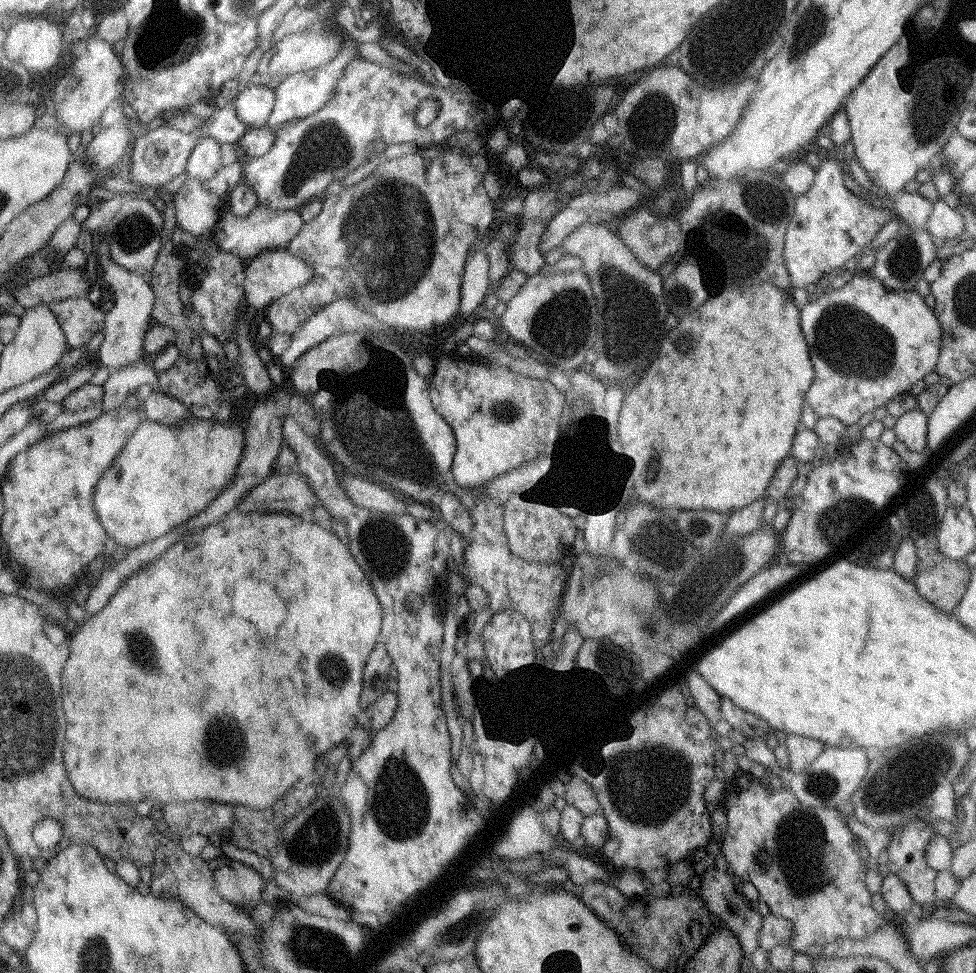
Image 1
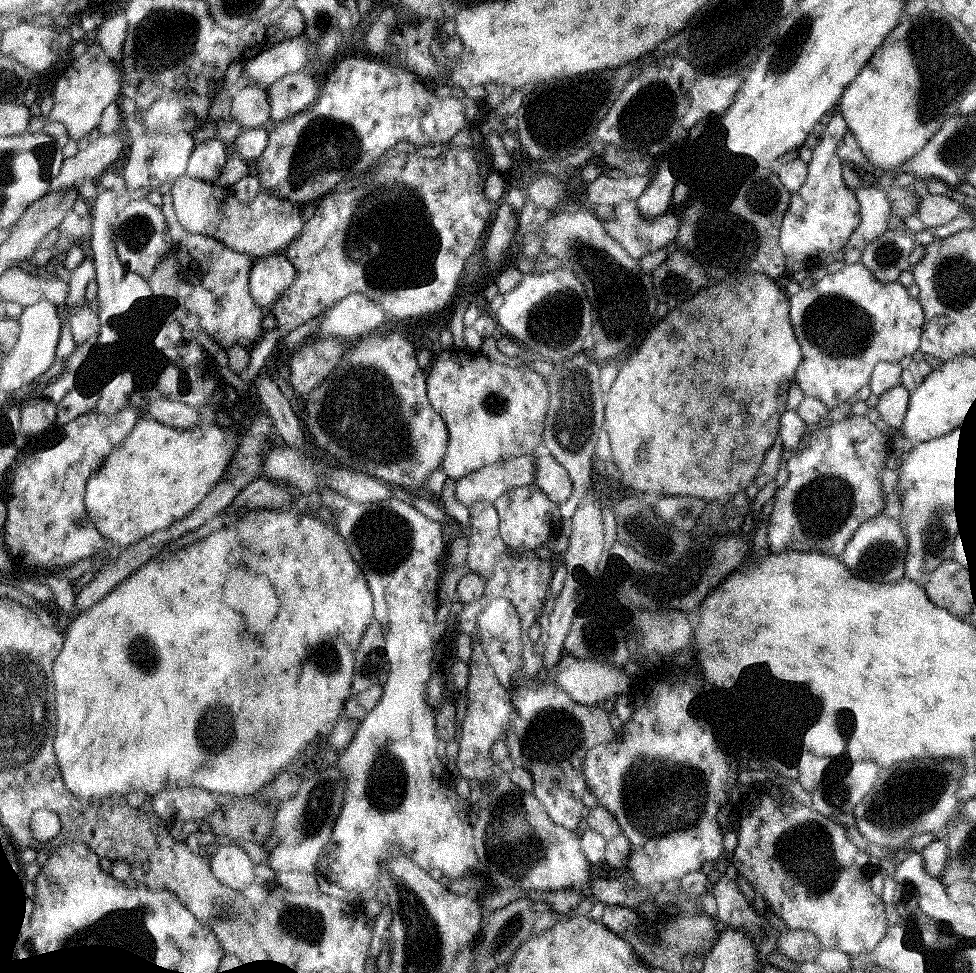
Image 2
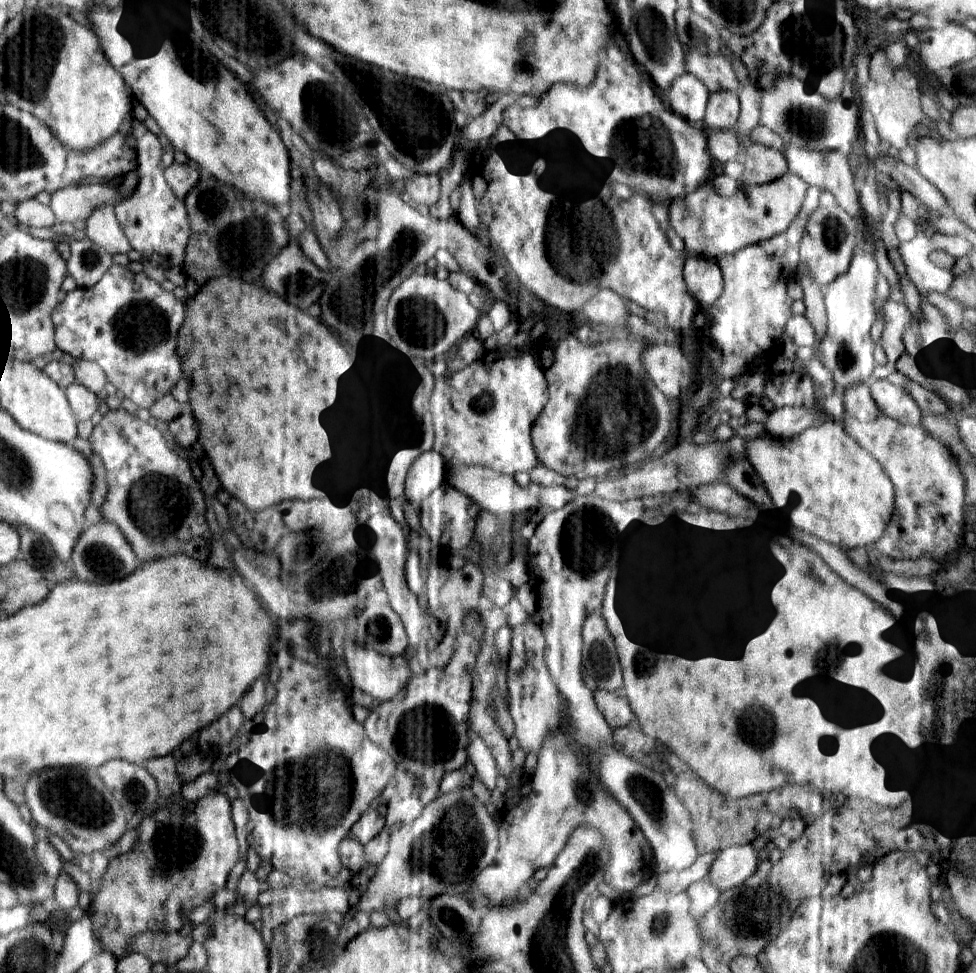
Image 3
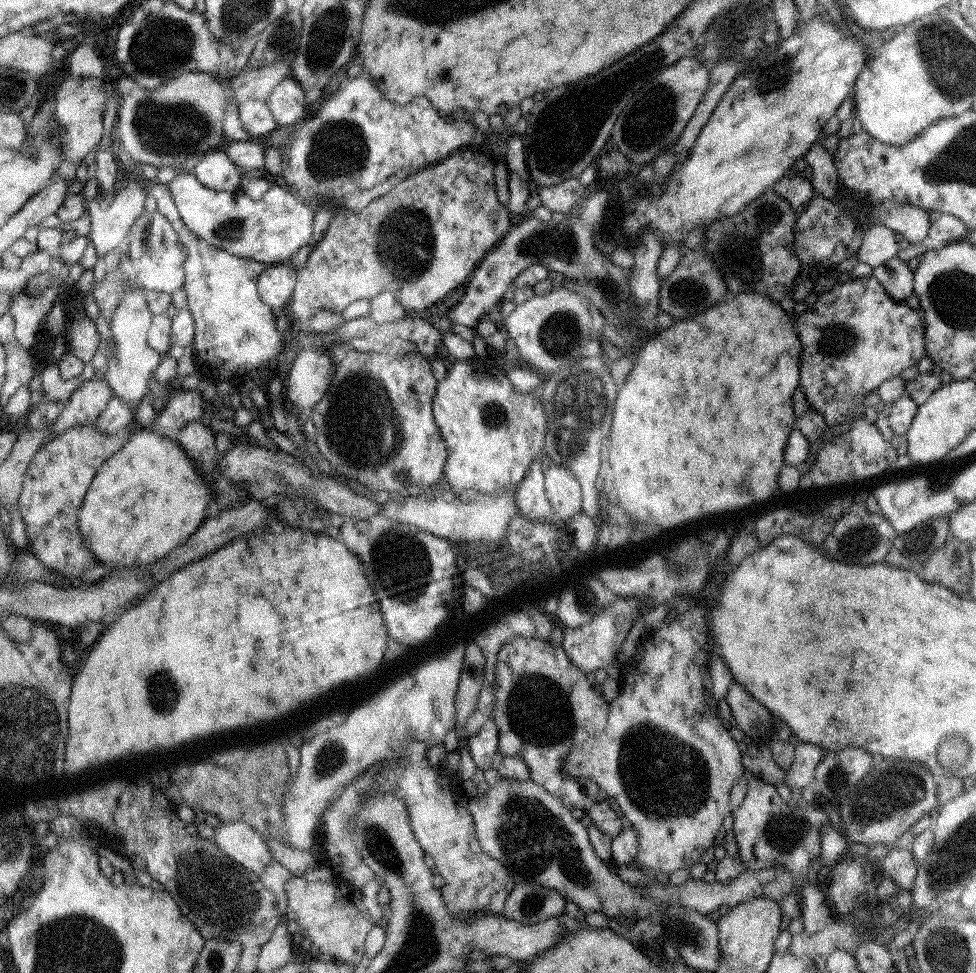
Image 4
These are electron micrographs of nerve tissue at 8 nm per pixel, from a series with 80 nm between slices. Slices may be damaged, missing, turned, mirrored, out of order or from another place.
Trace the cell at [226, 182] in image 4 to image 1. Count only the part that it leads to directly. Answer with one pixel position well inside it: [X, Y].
[206, 161]

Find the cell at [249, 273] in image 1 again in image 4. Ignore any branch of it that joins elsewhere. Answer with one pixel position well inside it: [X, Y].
[276, 286]

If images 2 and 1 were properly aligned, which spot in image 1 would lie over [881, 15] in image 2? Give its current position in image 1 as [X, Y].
[885, 20]

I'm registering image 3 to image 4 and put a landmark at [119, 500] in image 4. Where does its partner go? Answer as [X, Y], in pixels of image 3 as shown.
[860, 490]

